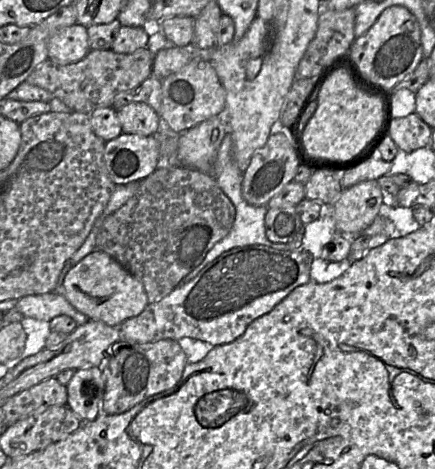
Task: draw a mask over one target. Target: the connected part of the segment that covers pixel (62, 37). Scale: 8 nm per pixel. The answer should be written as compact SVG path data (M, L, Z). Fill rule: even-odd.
M74 24L55 32L48 41L48 59L59 64L82 60L90 51L87 27Z

